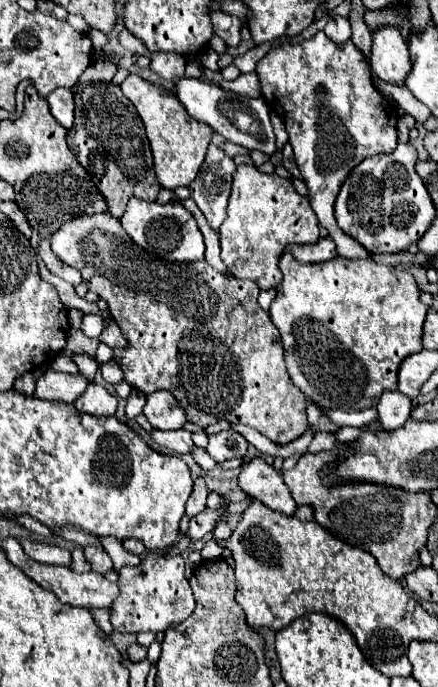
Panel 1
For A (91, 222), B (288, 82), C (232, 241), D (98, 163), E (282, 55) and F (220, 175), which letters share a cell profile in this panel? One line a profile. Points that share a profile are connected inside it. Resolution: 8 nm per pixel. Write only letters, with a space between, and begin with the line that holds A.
A
B E
C
D
F

